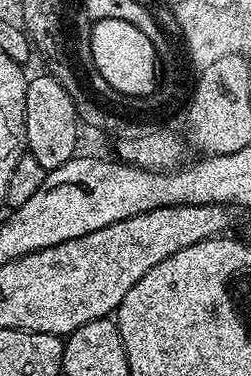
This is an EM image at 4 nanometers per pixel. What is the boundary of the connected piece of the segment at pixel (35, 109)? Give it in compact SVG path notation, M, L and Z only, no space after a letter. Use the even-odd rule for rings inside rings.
M40 72L36 78L32 77L25 92L25 136L27 137L26 153L41 164L46 170L61 168L77 154L77 132L81 125L79 114L75 111L76 99L61 88L61 84L52 74Z

